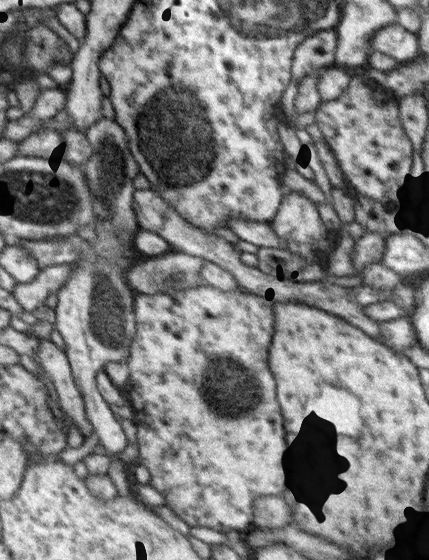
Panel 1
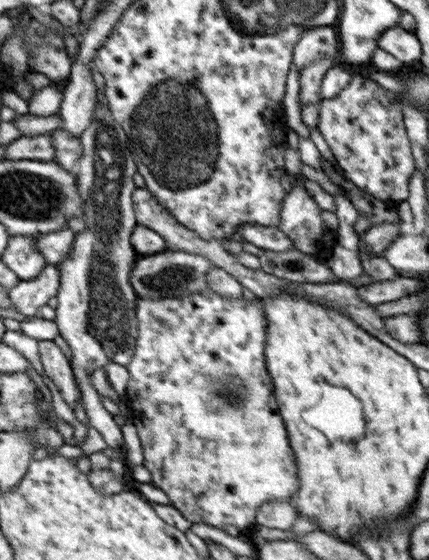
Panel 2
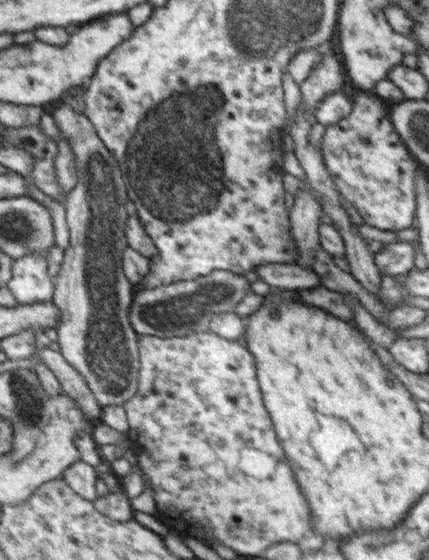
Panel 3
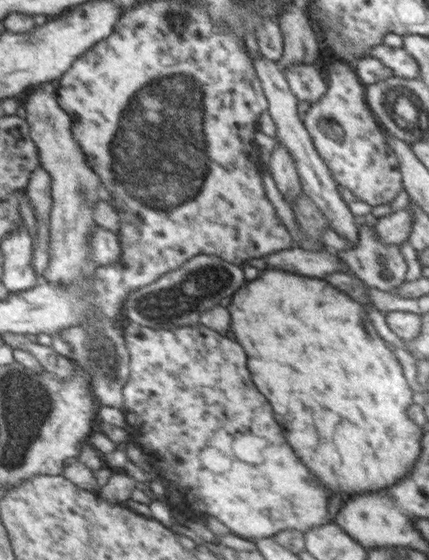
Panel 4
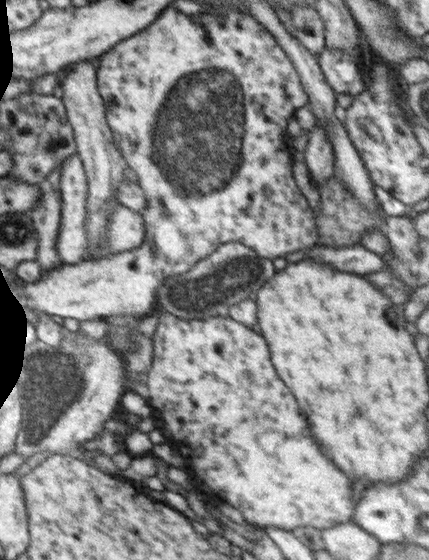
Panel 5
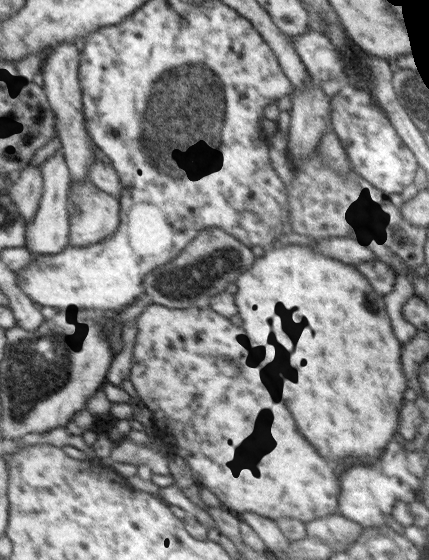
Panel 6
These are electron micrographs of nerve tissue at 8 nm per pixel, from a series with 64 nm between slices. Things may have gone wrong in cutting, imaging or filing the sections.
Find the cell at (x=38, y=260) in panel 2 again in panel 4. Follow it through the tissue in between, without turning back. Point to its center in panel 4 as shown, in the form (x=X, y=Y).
(x=19, y=275)

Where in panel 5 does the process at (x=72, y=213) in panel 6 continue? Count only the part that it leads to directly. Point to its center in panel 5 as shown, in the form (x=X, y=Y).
(x=127, y=232)

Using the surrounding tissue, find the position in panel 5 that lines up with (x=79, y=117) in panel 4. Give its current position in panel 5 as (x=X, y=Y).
(x=118, y=102)

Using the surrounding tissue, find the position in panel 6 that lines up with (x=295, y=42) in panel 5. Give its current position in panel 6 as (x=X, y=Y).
(x=278, y=31)

